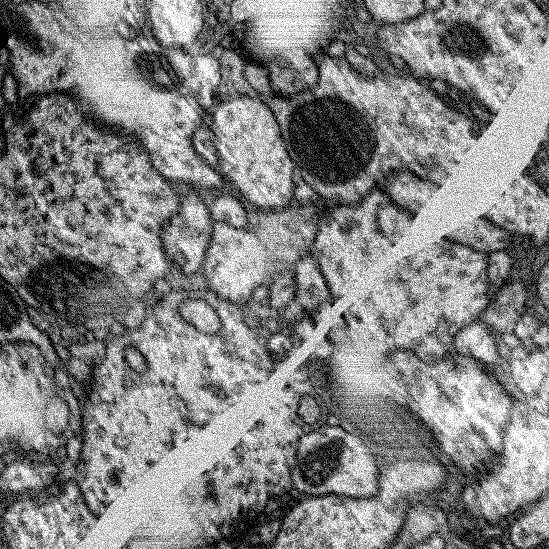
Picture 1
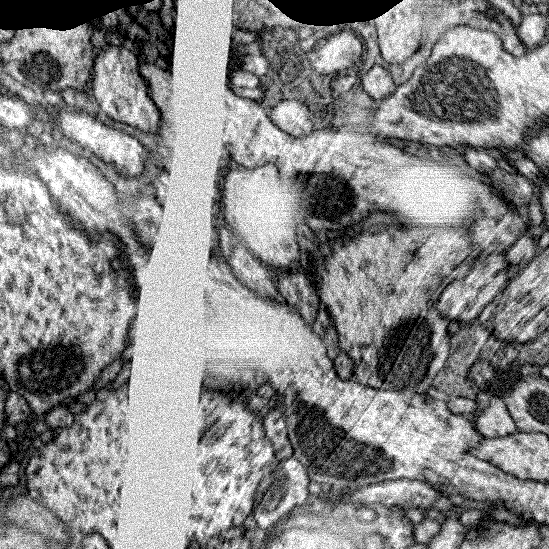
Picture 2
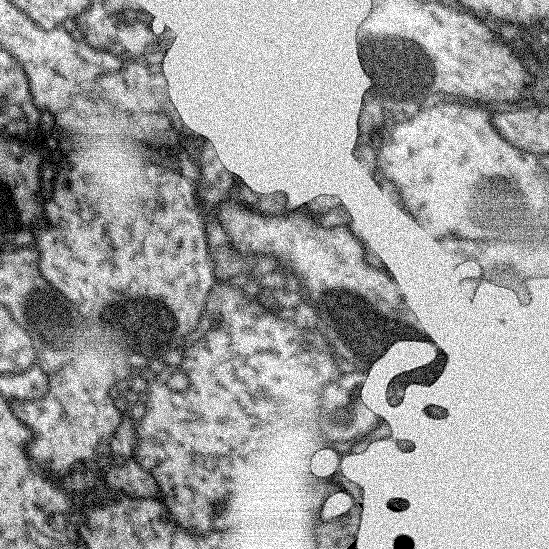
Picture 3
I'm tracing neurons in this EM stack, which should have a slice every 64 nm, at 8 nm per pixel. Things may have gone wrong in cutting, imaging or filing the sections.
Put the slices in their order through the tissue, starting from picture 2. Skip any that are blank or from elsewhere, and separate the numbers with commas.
2, 3, 1

